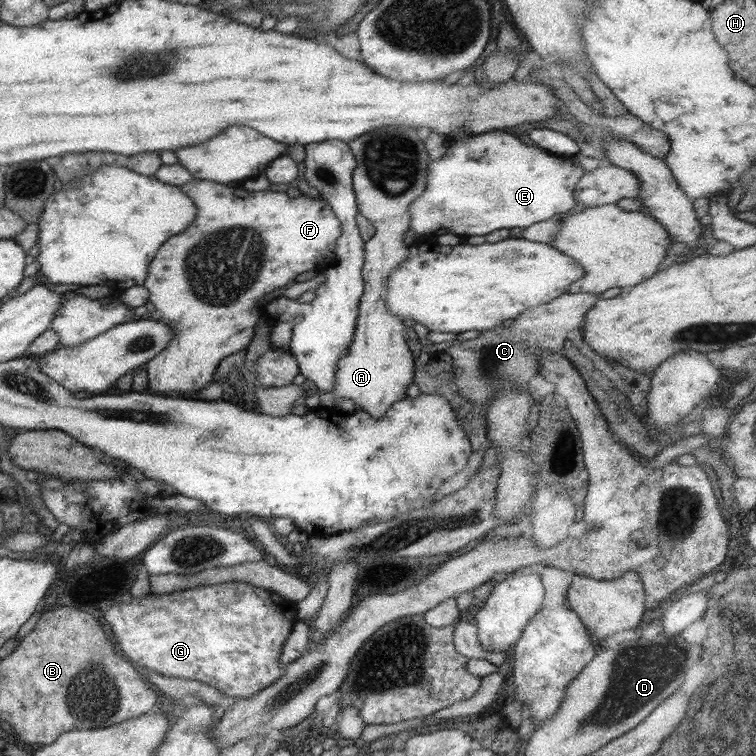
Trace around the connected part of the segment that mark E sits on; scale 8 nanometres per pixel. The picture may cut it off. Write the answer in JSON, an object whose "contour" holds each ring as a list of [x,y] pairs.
{"contour":[[[508,130],[486,132],[472,140],[460,141],[460,144],[452,143],[444,158],[428,165],[426,188],[408,208],[412,216],[410,230],[419,238],[425,234],[452,232],[463,239],[466,236],[484,236],[502,228],[528,228],[572,211],[577,205],[574,189],[584,173],[586,170],[580,166],[579,157],[550,156],[544,150],[522,144]]]}

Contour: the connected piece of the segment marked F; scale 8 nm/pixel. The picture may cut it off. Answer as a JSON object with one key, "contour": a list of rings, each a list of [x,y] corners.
{"contour":[[[192,180],[192,182],[188,182],[188,184],[180,186],[180,188],[194,202],[194,206],[198,208],[196,220],[188,226],[188,230],[184,230],[178,236],[172,236],[170,240],[166,240],[162,244],[162,248],[158,250],[156,257],[148,267],[148,275],[146,275],[146,281],[143,284],[144,288],[150,292],[148,300],[154,304],[160,314],[159,320],[162,320],[164,324],[168,324],[174,330],[174,335],[172,335],[172,339],[170,339],[170,343],[164,348],[164,351],[158,353],[145,364],[148,387],[154,394],[163,397],[182,396],[184,393],[192,394],[194,391],[208,385],[208,382],[212,382],[214,370],[218,368],[218,364],[222,362],[223,358],[234,354],[234,352],[244,351],[251,344],[254,336],[254,326],[258,324],[259,314],[264,310],[263,306],[257,305],[258,302],[276,288],[282,288],[282,286],[294,282],[296,276],[302,274],[302,272],[308,272],[308,270],[319,272],[332,266],[334,259],[336,259],[336,241],[342,235],[341,222],[330,204],[322,198],[315,200],[305,194],[298,196],[298,198],[288,198],[284,192],[272,192],[272,190],[266,190],[266,192],[246,192],[244,190],[244,196],[240,198],[240,196],[236,196],[236,188],[230,188],[230,186],[224,186],[224,184],[214,184],[210,180]]]}

